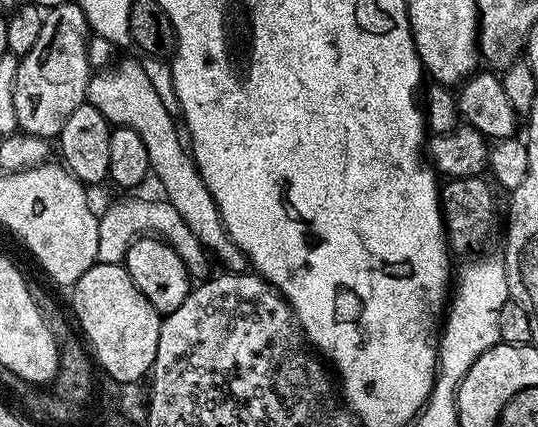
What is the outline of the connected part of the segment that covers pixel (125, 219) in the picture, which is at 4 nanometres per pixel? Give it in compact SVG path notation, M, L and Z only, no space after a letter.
M117 200L99 216L99 254L97 262L101 264L120 264L124 261L125 252L142 236L155 236L165 241L183 258L184 266L190 277L195 280L206 279L209 275L207 249L195 238L187 222L179 215L179 210L168 202L157 200Z

